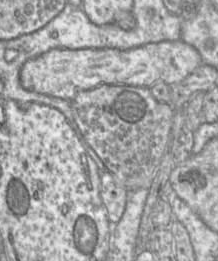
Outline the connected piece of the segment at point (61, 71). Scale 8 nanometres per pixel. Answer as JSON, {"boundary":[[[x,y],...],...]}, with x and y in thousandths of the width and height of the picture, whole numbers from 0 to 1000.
{"boundary":[[[826,153],[683,165],[592,192],[252,184],[124,230],[92,268],[92,322],[165,356],[326,387],[376,349],[459,326],[688,333],[729,314],[794,326],[830,314],[927,245],[913,199]]]}

